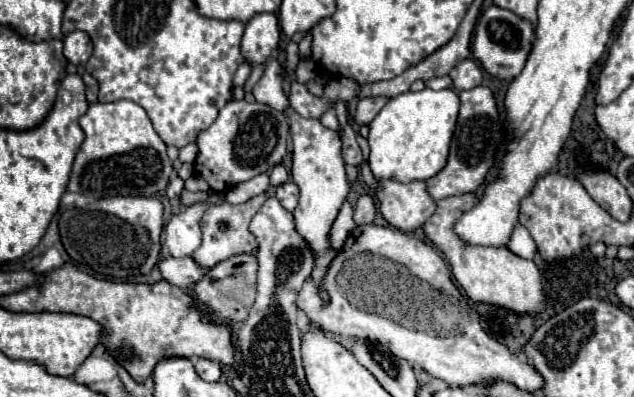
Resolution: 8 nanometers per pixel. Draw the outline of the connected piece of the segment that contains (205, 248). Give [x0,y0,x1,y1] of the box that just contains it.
[193,193,267,269]

